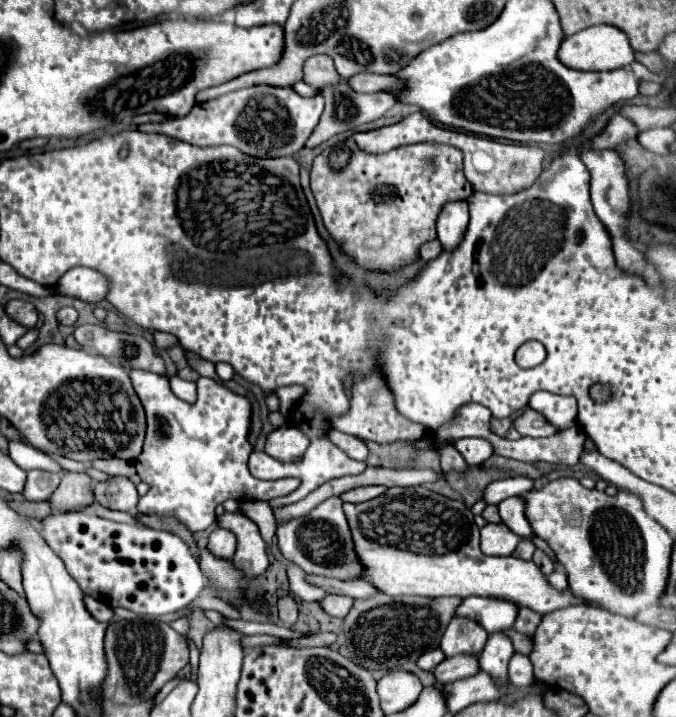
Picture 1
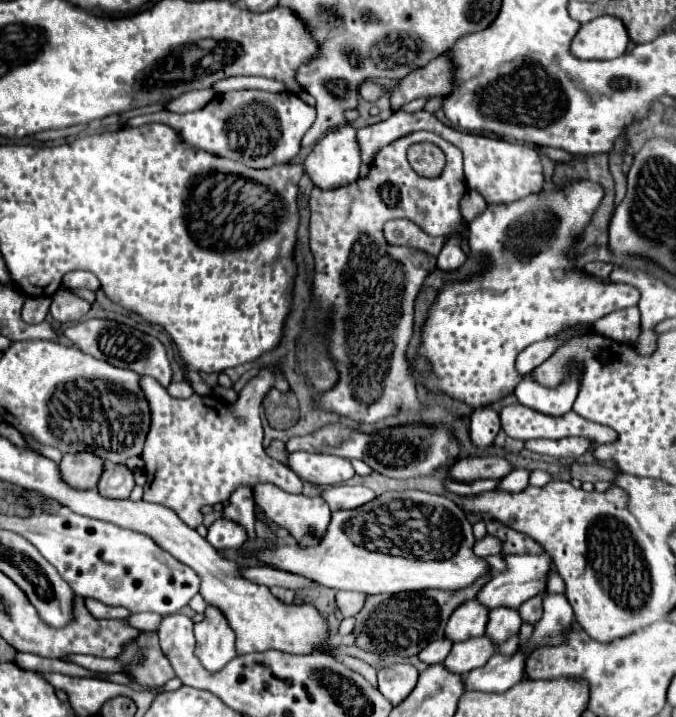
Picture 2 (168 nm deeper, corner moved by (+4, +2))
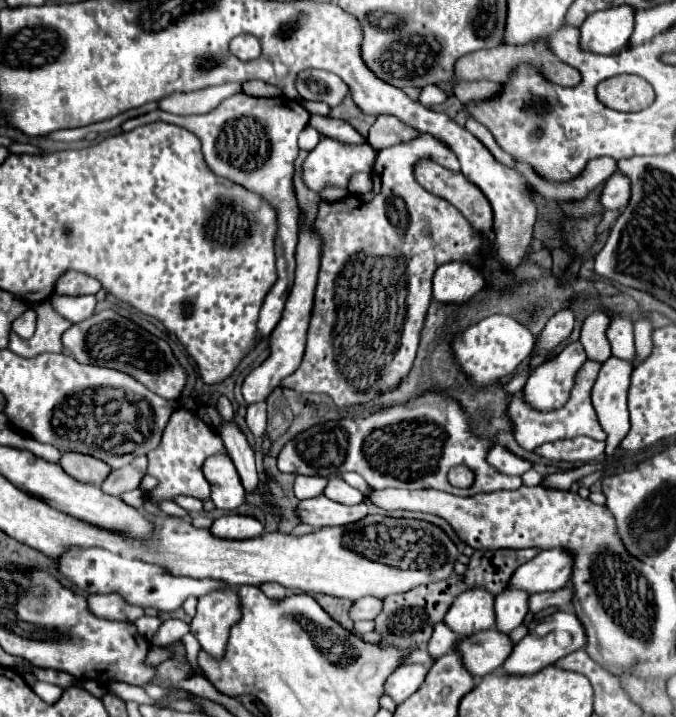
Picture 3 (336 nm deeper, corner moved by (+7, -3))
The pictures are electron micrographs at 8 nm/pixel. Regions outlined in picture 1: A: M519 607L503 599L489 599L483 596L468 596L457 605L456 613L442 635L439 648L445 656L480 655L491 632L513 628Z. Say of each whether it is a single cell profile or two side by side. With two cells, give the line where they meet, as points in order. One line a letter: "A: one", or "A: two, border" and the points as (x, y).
A: two, border (454, 614), (473, 619), (489, 632)

